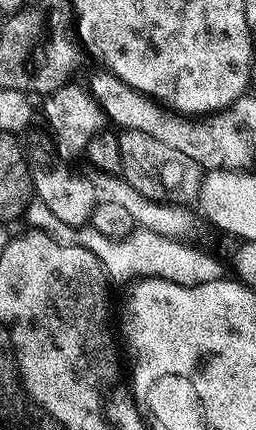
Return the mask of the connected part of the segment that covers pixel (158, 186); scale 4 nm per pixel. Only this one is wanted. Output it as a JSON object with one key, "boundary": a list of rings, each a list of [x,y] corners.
{"boundary":[[[122,129],[117,134],[120,156],[123,159],[121,178],[127,181],[140,195],[149,201],[161,203],[182,203],[185,197],[190,203],[197,202],[202,191],[204,170],[196,163],[196,159],[188,159],[184,151],[176,151],[176,147],[168,147],[168,143],[158,141],[151,133]]]}

